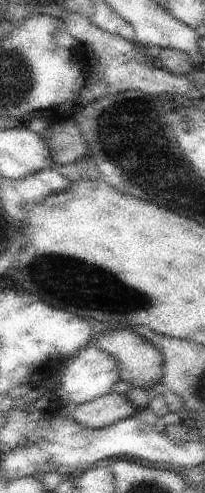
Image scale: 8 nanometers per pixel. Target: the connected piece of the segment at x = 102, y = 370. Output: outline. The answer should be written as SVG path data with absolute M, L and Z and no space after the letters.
M93 343L69 361L60 386L79 406L112 393L119 382L119 363Z

